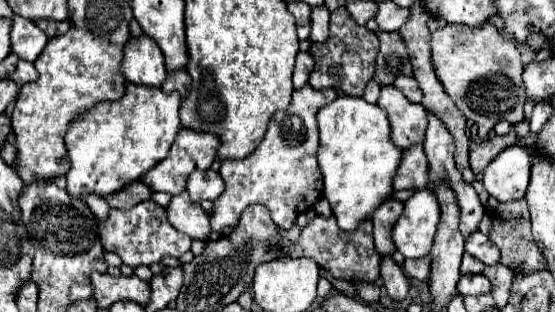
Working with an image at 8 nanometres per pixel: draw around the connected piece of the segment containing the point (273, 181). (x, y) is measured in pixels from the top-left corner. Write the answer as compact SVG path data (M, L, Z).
M306 84L304 88L294 90L290 106L272 116L264 140L250 156L242 160L222 160L220 176L226 184L226 190L214 200L214 208L210 212L212 230L220 232L224 228L234 228L242 210L256 202L270 210L272 220L280 228L290 228L298 214L314 206L314 202L322 196L322 172L316 160L320 140L316 114L334 98L338 98L334 88L314 90L310 84Z

